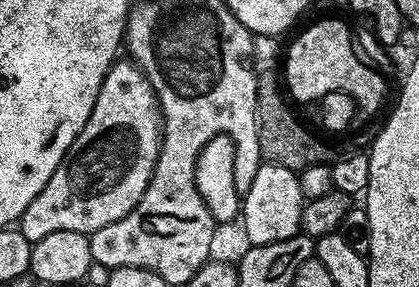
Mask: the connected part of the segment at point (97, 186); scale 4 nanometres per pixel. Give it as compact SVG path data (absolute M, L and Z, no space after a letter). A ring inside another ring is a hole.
M115 61L104 76L104 84L96 96L92 116L88 116L88 124L80 128L80 136L72 140L68 152L60 160L56 172L52 172L48 184L44 184L36 200L32 200L32 204L28 204L22 214L20 229L31 244L44 240L44 236L52 232L80 232L87 236L95 234L100 228L128 216L128 212L132 212L136 204L140 204L138 178L147 177L148 159L157 155L158 149L162 147L160 111L154 90L146 83L141 68L134 65L133 61L122 61Z

